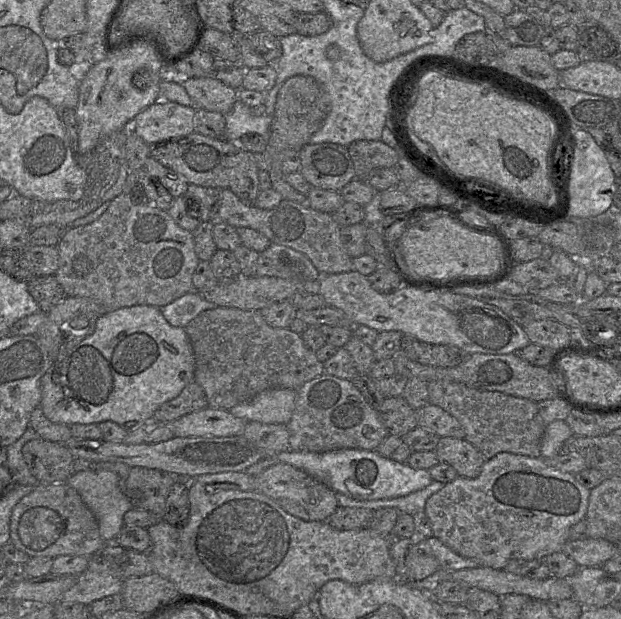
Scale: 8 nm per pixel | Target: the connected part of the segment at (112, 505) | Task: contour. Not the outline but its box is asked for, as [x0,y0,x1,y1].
[65,470,131,543]

